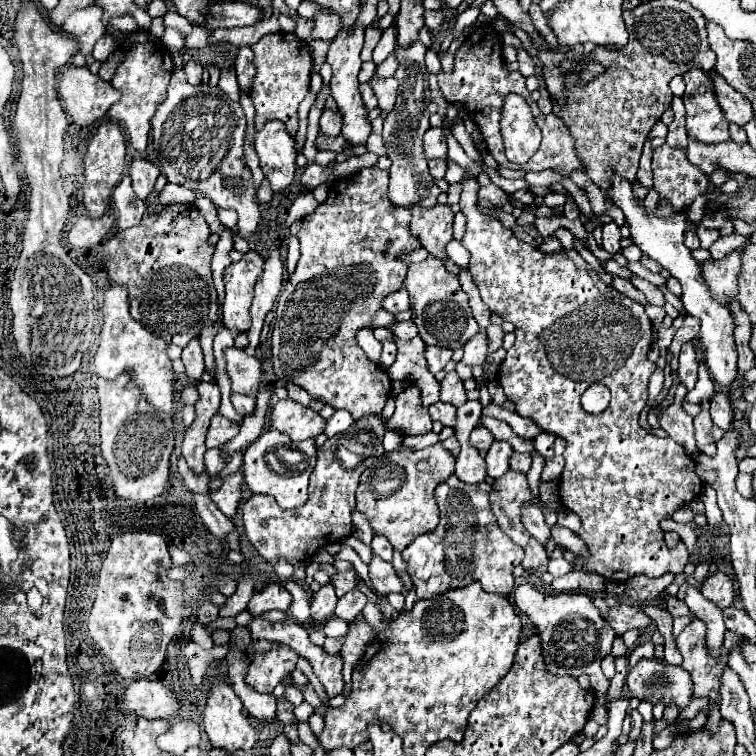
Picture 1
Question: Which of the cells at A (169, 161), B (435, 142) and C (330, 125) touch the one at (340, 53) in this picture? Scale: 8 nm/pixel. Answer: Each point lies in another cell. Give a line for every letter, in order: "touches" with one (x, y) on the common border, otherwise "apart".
A: apart
B: apart
C: touches (341, 121)

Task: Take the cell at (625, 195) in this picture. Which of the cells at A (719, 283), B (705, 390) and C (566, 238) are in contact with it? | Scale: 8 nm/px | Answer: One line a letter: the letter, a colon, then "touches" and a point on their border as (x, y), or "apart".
A: touches (708, 288)
B: touches (706, 363)
C: apart

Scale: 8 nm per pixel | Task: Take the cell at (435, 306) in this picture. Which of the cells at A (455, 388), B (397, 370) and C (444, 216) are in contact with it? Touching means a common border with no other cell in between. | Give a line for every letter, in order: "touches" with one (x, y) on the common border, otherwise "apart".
A: apart
B: touches (422, 339)
C: touches (437, 257)

